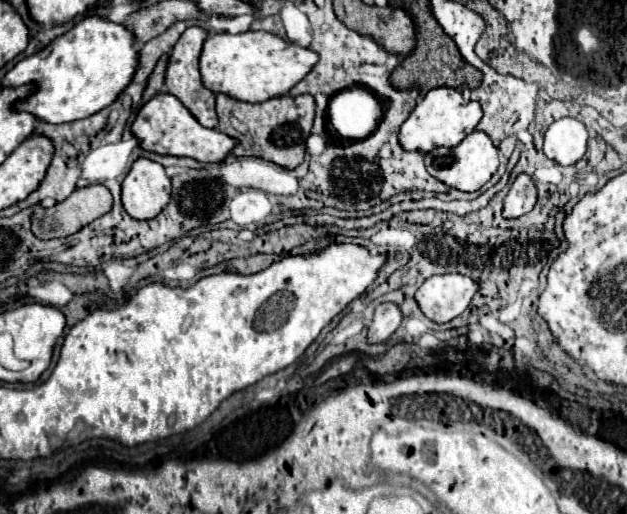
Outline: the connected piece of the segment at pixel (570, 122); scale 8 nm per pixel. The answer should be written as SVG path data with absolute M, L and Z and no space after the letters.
M557 119L545 131L543 153L559 165L575 165L585 155L587 137L587 129L579 119Z

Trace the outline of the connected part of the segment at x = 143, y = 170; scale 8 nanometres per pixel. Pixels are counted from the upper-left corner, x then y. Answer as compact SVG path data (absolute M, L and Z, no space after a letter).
M145 157L137 159L123 179L121 199L125 211L137 221L159 215L171 199L171 179L165 175L163 165Z

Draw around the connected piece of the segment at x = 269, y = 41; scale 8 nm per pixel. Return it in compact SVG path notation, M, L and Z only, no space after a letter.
M245 31L237 35L219 33L205 39L199 57L199 71L203 87L215 95L223 93L237 101L263 103L273 97L287 95L319 61L319 55L283 41L267 31Z

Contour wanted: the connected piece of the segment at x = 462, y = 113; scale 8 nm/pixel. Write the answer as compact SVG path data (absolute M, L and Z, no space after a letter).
M439 87L439 89L429 91L415 105L409 119L401 125L399 143L405 151L419 151L419 153L429 153L435 147L455 147L475 129L481 117L483 117L483 111L477 101L463 101L457 89Z

